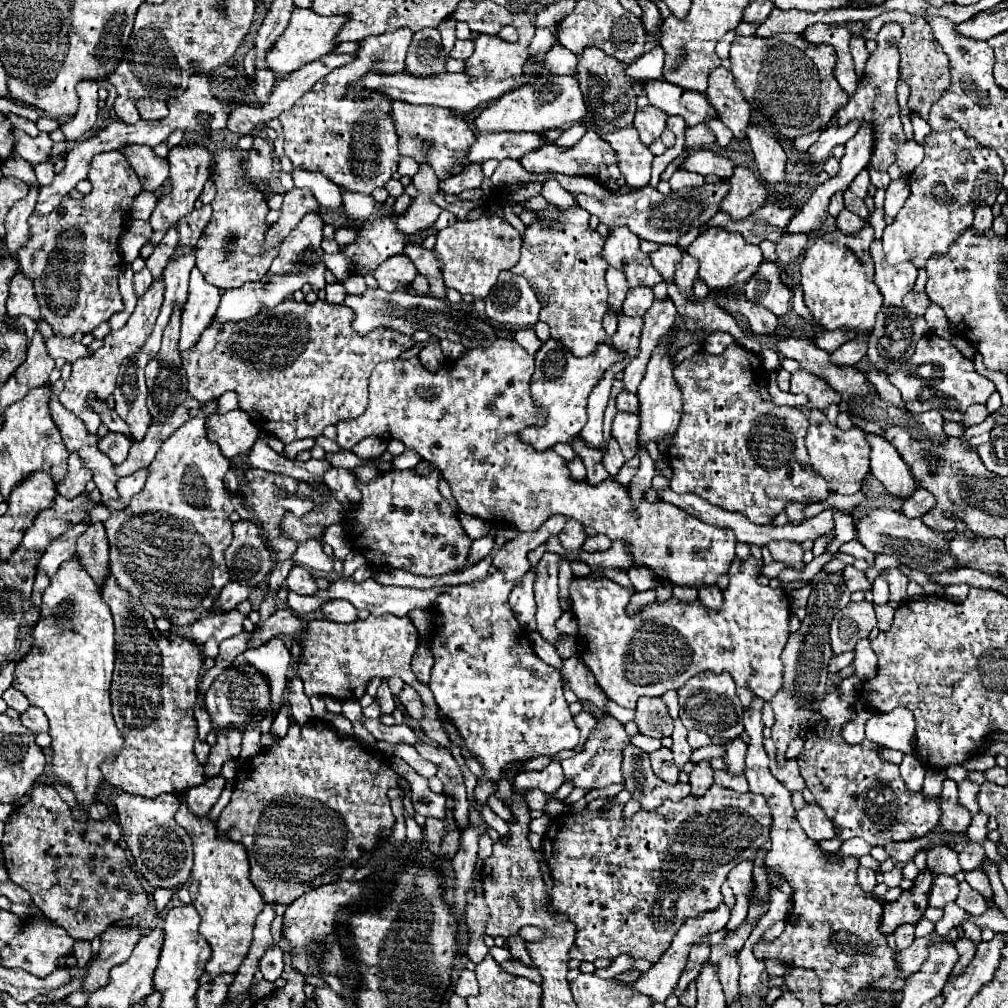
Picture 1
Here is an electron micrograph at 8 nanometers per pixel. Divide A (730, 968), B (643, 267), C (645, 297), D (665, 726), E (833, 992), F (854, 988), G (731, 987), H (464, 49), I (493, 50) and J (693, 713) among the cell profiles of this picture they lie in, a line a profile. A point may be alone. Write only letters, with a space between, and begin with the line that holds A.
A G
B
C
D
E F
H
I
J

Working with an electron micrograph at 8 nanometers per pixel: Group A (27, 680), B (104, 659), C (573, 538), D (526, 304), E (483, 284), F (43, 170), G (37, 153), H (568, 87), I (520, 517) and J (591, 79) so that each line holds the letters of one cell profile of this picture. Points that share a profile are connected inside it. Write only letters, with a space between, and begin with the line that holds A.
A B
C
D
E
F
G
H
I
J

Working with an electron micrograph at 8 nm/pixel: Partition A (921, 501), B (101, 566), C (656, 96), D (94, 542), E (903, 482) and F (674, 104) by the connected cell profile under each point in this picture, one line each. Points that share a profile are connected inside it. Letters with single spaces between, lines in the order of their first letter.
A
B D
C F
E

